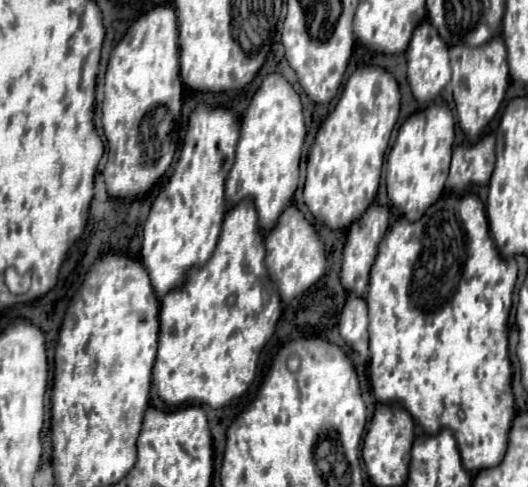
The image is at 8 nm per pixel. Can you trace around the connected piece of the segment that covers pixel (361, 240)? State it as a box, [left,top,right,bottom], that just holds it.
[341,203,391,295]

